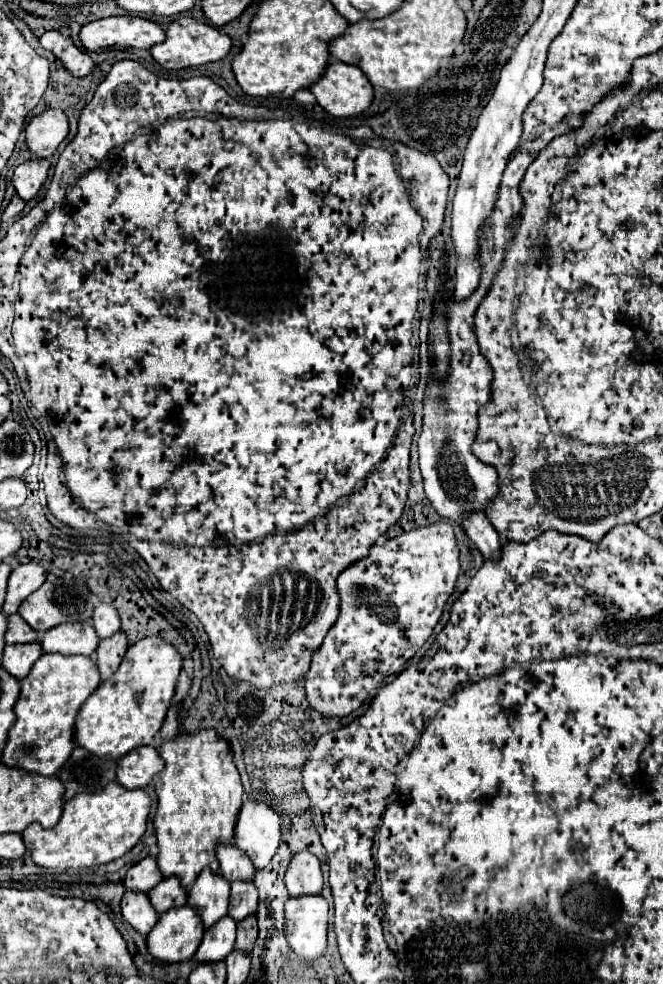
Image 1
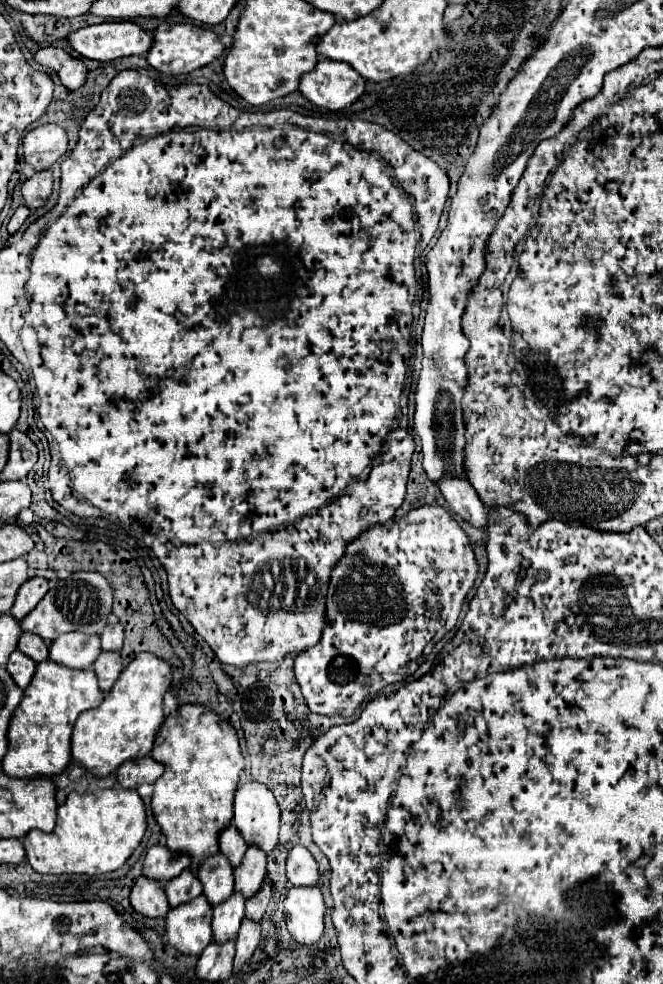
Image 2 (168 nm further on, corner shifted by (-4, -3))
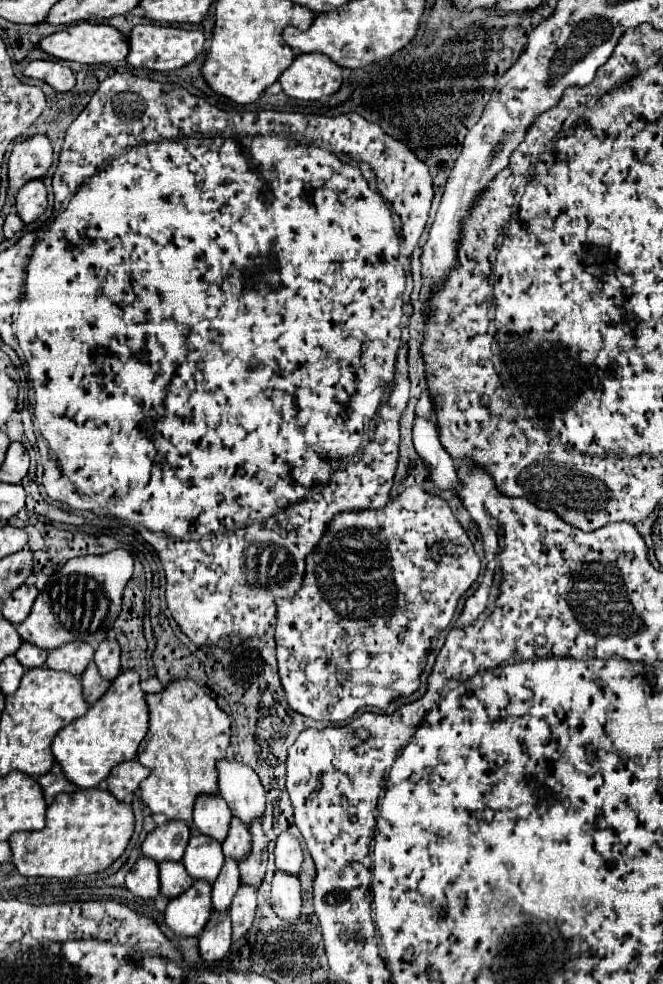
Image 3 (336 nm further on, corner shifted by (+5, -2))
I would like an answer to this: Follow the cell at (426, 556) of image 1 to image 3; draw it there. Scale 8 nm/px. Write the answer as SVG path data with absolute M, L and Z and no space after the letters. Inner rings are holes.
M408 487L404 489L394 501L390 501L382 509L364 509L362 513L340 513L330 523L330 533L322 537L318 543L318 549L306 557L306 581L302 583L302 589L292 599L278 599L278 617L276 617L276 645L278 645L278 673L282 687L286 691L286 699L290 707L304 717L316 719L316 721L346 721L350 719L360 707L372 705L378 709L388 707L388 703L400 695L412 695L418 689L418 677L422 673L422 667L426 663L426 651L432 645L432 639L438 637L448 623L452 621L452 615L456 611L458 599L470 589L470 585L478 579L480 573L480 559L474 553L474 547L462 529L462 525L456 521L454 513L450 511L448 503L438 495L428 495L422 487ZM352 651L366 651L370 655L370 663L360 671L354 669L350 663Z

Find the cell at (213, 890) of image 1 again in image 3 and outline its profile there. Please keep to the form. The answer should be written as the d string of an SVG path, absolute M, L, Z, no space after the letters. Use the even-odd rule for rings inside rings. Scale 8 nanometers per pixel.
M200 833L192 835L182 863L192 879L202 879L212 885L224 865L222 845L218 845L218 841L210 841L210 837Z

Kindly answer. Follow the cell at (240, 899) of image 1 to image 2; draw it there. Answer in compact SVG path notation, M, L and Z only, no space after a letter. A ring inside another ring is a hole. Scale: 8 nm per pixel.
M249 846L247 854L239 868L235 868L235 890L241 892L245 898L257 894L267 874L267 854L259 850L259 846Z

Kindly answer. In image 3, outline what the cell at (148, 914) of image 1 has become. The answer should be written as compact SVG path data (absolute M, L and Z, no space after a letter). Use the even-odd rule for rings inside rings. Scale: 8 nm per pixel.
M140 857L126 875L126 889L140 899L156 899L160 893L158 865L146 857Z

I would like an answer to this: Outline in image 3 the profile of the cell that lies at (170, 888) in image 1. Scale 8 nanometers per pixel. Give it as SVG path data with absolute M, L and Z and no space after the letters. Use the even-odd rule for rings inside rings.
M166 861L166 865L158 865L158 869L160 869L160 893L168 899L178 897L194 883L194 879L186 873L186 867L180 861L178 865L170 865L170 861Z

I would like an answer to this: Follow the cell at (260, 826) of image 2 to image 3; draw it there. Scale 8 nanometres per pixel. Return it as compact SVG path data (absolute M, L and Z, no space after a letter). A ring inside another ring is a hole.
M236 759L218 761L218 793L244 825L264 817L266 793L256 771L248 765Z

